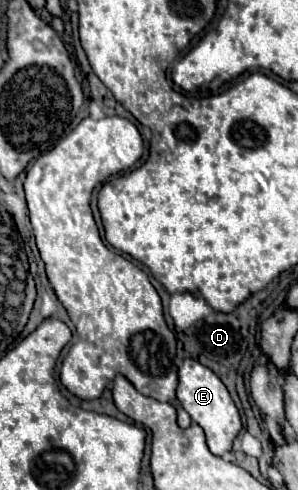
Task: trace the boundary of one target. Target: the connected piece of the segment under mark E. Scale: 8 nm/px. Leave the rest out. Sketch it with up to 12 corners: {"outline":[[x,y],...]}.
{"outline":[[194,359],[178,401],[222,457],[242,429],[226,385]]}

